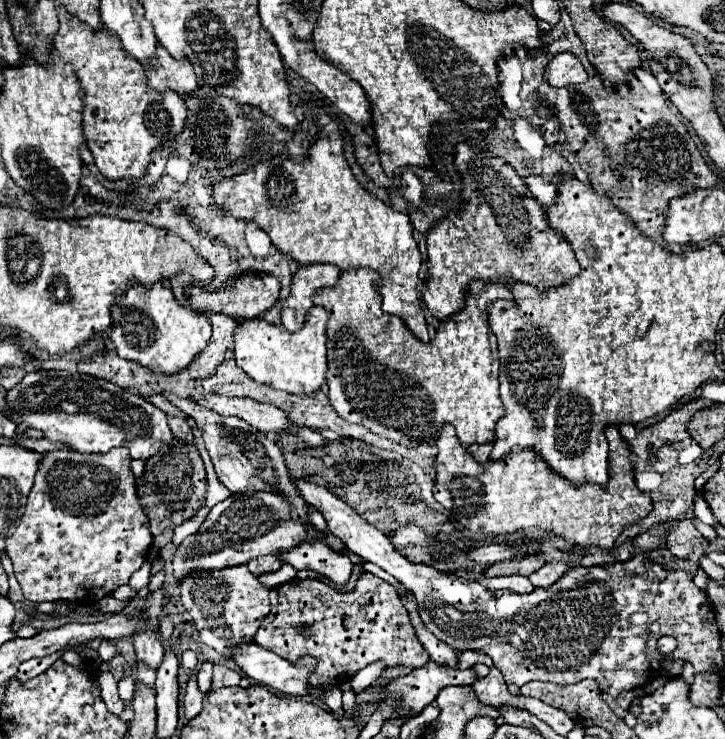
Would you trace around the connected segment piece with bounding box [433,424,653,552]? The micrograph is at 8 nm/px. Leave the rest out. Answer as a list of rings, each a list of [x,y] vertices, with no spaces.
[[[443,426],[439,432],[437,440],[437,460],[435,460],[435,470],[437,470],[437,484],[435,484],[435,500],[449,512],[451,520],[459,526],[463,526],[469,532],[483,532],[483,534],[517,534],[523,530],[531,528],[541,528],[547,530],[559,538],[563,538],[567,544],[577,546],[581,550],[587,550],[591,546],[597,546],[601,550],[611,552],[617,536],[623,532],[623,528],[643,520],[649,516],[653,510],[653,502],[649,494],[641,492],[635,484],[635,470],[629,460],[629,446],[621,438],[617,426],[607,426],[605,436],[609,440],[609,472],[611,480],[609,484],[595,486],[595,484],[583,484],[583,486],[573,486],[559,478],[535,452],[529,448],[513,448],[513,454],[509,458],[503,458],[499,462],[487,462],[479,464],[467,448],[457,440],[453,426]]]

